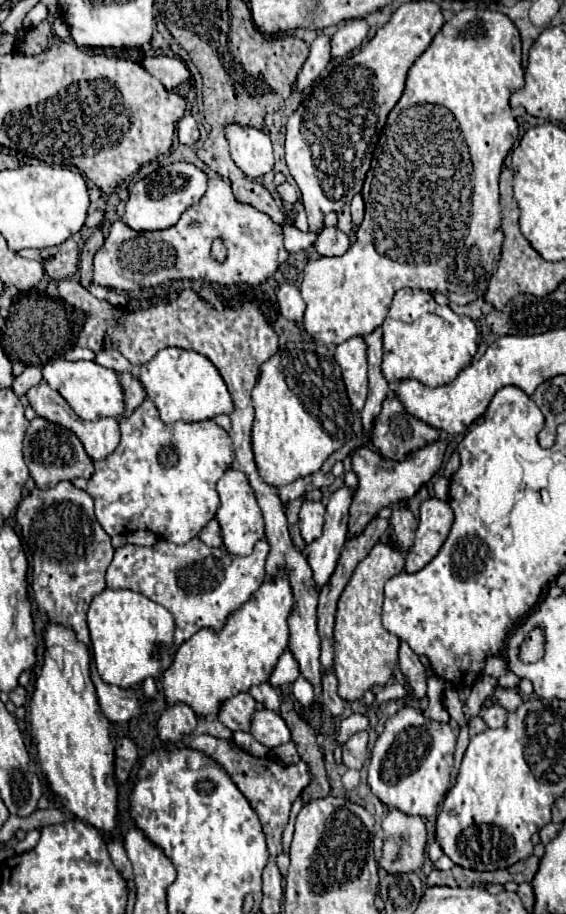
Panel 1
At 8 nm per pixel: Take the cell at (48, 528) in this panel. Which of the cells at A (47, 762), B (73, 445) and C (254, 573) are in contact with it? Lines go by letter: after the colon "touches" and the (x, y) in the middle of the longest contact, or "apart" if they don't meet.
A: touches (73, 633)
B: touches (54, 485)
C: touches (107, 568)

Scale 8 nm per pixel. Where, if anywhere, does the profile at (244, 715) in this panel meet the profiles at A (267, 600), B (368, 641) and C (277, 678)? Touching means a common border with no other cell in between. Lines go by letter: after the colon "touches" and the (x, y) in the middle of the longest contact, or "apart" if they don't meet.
A: touches (229, 698)
B: apart
C: apart

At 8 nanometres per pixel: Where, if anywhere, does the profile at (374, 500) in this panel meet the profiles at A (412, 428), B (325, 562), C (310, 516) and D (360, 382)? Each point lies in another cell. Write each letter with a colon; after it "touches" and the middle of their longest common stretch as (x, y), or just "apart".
A: touches (406, 457)
B: touches (348, 515)
C: apart
D: apart

